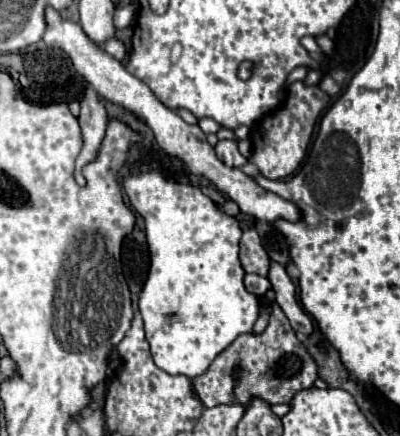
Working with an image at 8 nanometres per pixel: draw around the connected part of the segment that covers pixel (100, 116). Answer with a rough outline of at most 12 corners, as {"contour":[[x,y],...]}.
{"contour":[[87,85],[81,99],[83,149],[75,181],[85,185],[83,167],[95,159],[105,137],[107,111]]}

